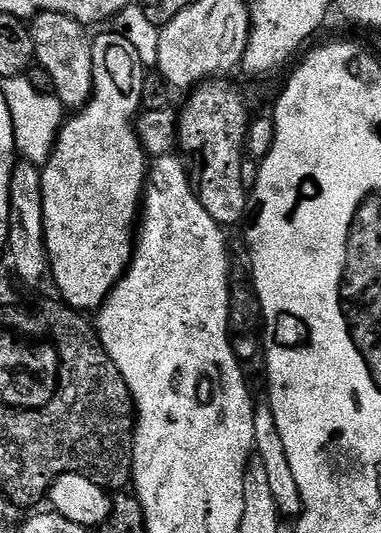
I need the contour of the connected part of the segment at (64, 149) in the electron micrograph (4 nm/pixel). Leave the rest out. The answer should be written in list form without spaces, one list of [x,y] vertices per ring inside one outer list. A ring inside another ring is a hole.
[[[115,33],[109,35],[96,35],[92,40],[93,45],[93,89],[91,99],[87,106],[79,108],[75,113],[69,114],[65,118],[64,126],[60,129],[60,135],[56,139],[56,144],[52,150],[52,156],[42,165],[40,176],[42,177],[42,217],[44,218],[44,240],[48,250],[48,269],[50,279],[56,282],[55,294],[59,296],[68,306],[81,313],[95,312],[104,306],[108,300],[108,294],[116,288],[116,282],[124,276],[128,266],[132,264],[132,253],[134,244],[138,238],[138,220],[142,215],[142,204],[144,192],[148,181],[150,170],[150,156],[147,154],[140,140],[137,131],[137,118],[141,114],[142,108],[142,81],[146,74],[146,68],[138,55],[138,51],[125,37]]]

